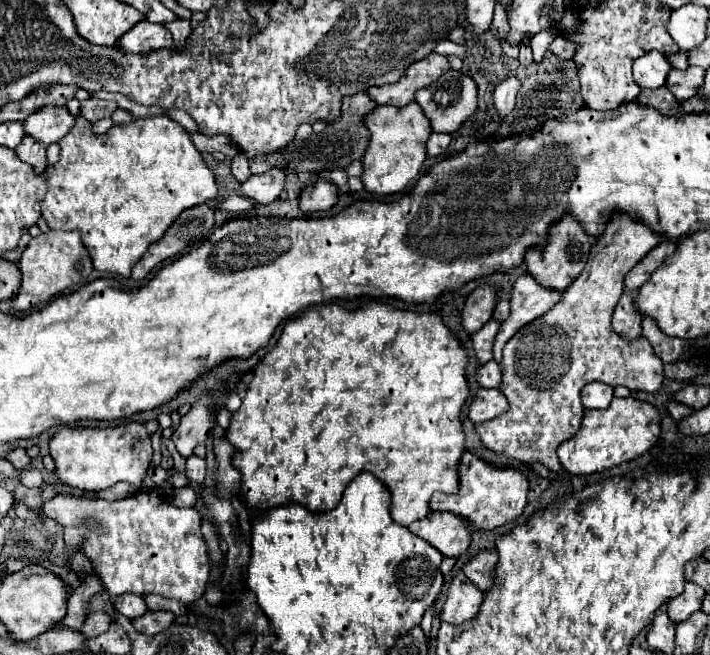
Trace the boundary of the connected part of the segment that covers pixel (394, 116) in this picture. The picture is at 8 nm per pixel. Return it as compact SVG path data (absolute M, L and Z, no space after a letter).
M416 102L404 108L398 106L378 106L370 116L366 116L366 126L370 130L370 146L362 158L364 164L364 188L372 194L394 194L402 192L410 180L414 180L426 160L426 140L432 134L430 120L424 116Z

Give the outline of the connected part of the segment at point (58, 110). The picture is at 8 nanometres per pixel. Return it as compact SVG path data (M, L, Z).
M42 106L24 122L24 130L28 136L38 142L54 144L62 140L76 124L76 116L68 112L66 106Z

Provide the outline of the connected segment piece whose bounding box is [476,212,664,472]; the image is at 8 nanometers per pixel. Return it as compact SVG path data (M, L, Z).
M616 212L612 214L610 222L606 224L606 230L602 236L598 236L596 244L592 246L588 254L586 268L582 274L564 290L562 300L548 310L544 316L532 320L524 328L520 328L504 346L504 358L500 362L502 368L502 386L500 390L506 394L510 402L510 410L502 418L494 418L490 422L476 424L476 432L486 448L492 448L496 452L504 452L510 458L516 458L526 464L540 462L548 470L556 472L560 470L560 460L556 456L556 448L572 438L576 430L580 428L582 420L582 404L580 404L580 390L590 382L606 382L608 386L626 386L630 390L644 390L644 392L656 392L664 380L664 364L654 354L650 342L644 338L642 342L636 340L622 340L612 326L612 312L618 304L618 298L624 290L624 276L630 268L638 264L638 260L658 246L662 242L662 236L654 232L648 224L636 218L630 218L630 214Z

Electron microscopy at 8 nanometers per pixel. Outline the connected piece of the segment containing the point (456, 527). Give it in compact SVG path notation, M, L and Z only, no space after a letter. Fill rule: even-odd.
M430 512L426 518L408 526L414 534L420 534L444 556L458 558L464 554L472 542L472 528L466 518L456 518L454 514Z

